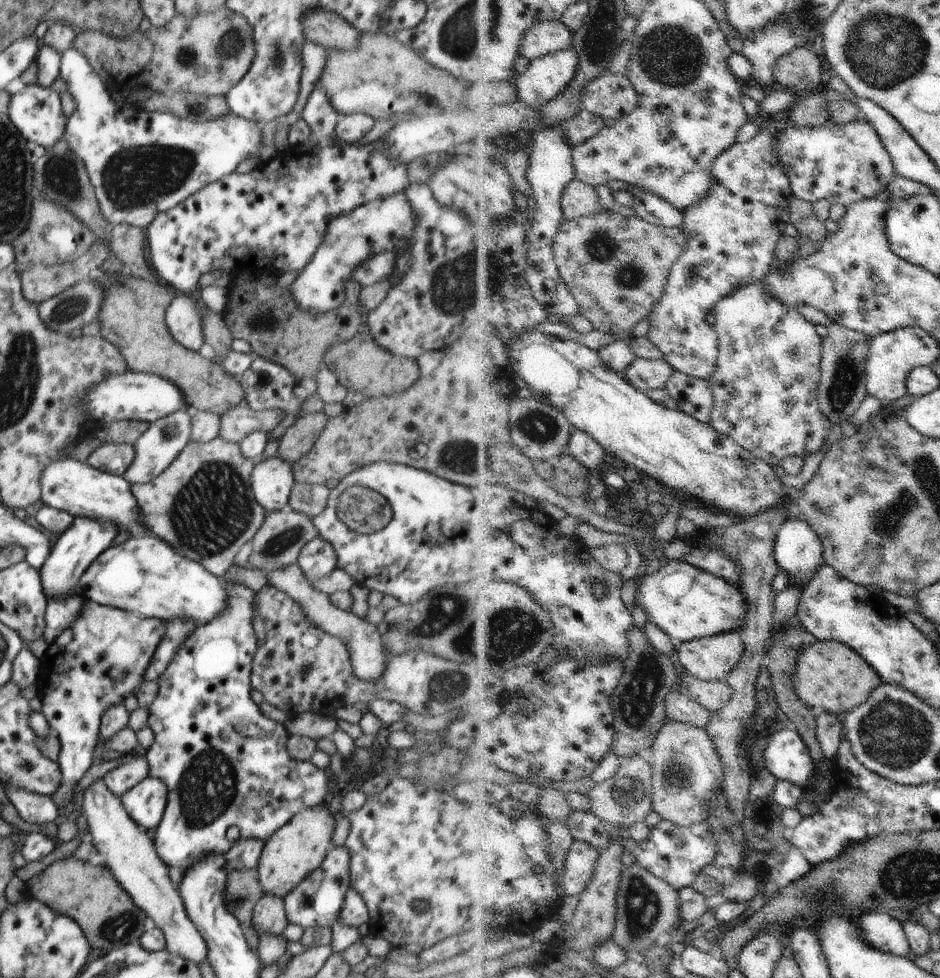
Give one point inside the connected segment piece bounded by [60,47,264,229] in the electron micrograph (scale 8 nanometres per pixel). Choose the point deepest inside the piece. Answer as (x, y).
(140, 164)

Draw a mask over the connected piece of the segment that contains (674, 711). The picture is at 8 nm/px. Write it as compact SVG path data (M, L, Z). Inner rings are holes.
M686 690L666 696L666 713L669 721L690 723L704 729L712 724L713 712L694 701Z

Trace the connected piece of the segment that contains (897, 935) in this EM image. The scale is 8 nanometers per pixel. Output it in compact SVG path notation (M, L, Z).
M891 911L864 913L857 923L862 928L864 940L878 950L903 957L912 954L912 943L904 922L893 917Z

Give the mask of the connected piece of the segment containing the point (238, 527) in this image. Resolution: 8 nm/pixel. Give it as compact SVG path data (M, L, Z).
M220 436L206 444L189 441L172 464L152 482L131 484L131 492L140 508L140 522L152 535L164 540L190 560L199 563L201 558L212 554L220 556L218 568L229 568L240 548L256 536L267 514L258 504L250 486L250 474L255 464L241 453L239 443L228 442Z

